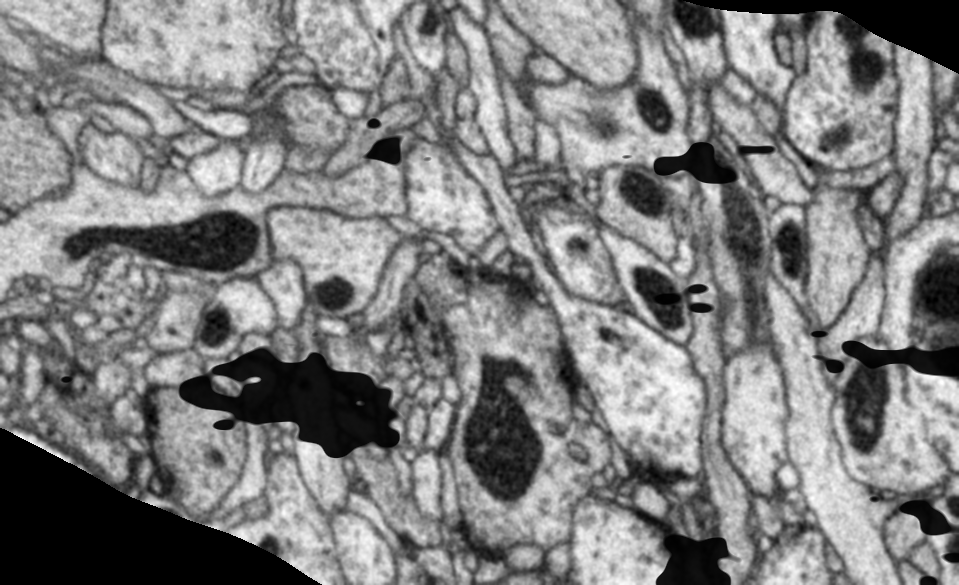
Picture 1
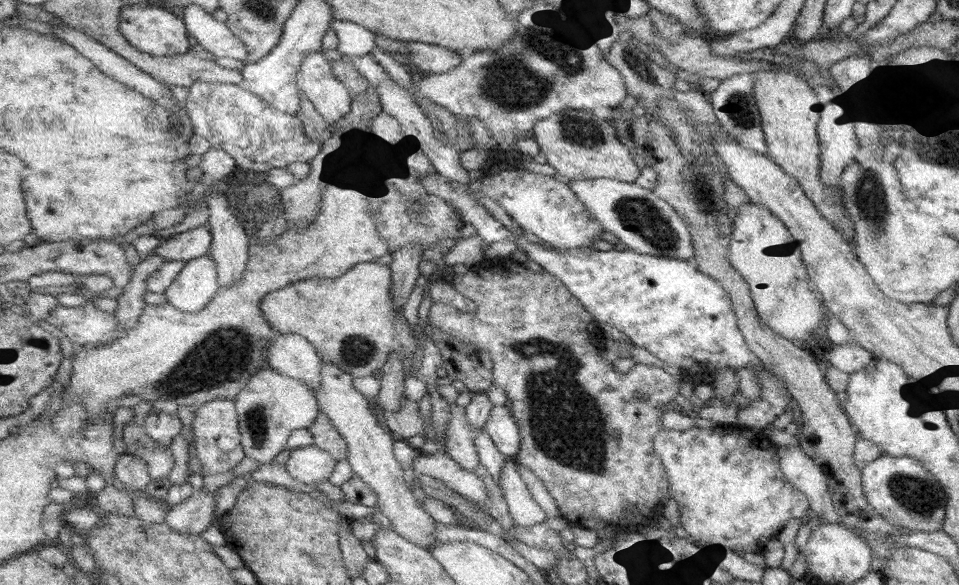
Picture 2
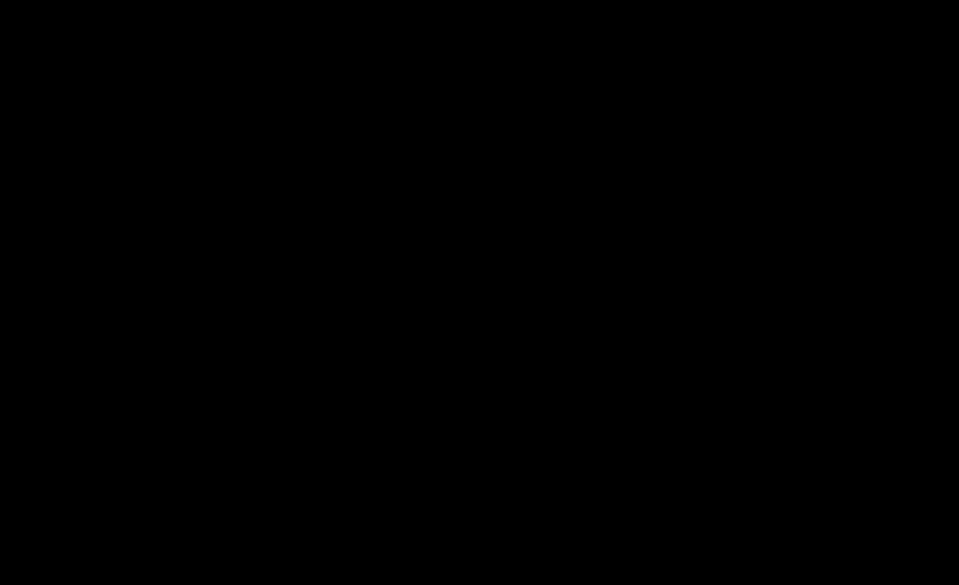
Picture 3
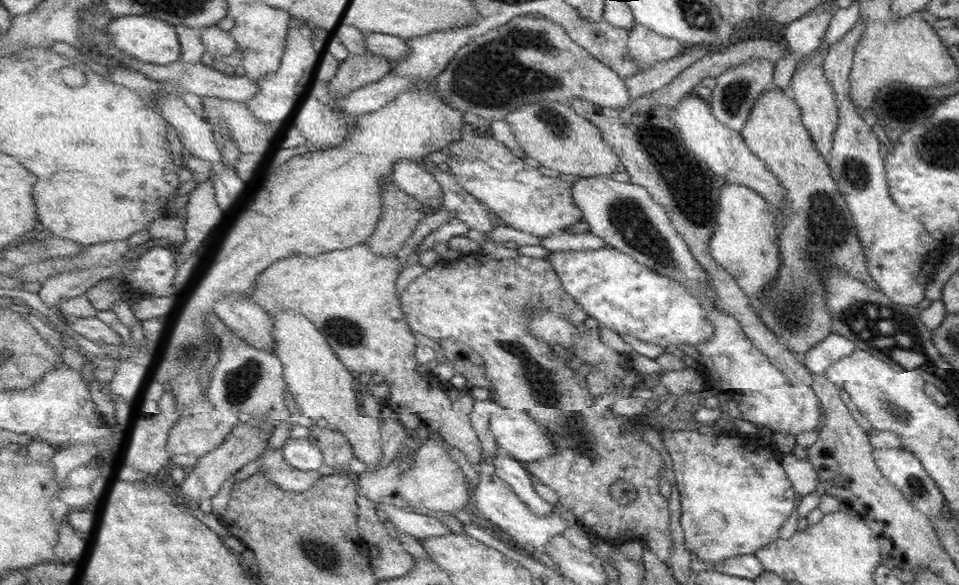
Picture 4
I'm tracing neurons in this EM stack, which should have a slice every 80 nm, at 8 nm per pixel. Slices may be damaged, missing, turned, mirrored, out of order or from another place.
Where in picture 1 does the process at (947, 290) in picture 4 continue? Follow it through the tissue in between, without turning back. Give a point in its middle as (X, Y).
(906, 529)

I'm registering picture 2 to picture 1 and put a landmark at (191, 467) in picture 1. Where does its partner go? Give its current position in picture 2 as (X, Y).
(293, 573)

